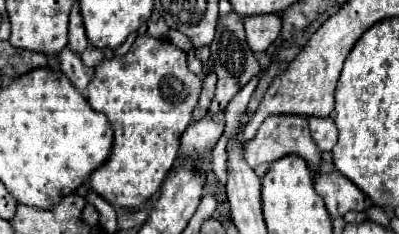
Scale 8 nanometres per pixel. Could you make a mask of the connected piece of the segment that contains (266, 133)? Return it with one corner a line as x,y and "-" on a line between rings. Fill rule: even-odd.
272,115
268,117
258,133
256,133
256,139
248,141
246,147
244,147
244,157
248,161
250,167
258,167
260,163
272,163
276,159
282,159
284,155
300,155
308,167
312,171
318,171
320,167
320,151
316,147
316,143
312,141
310,137
310,129
308,129
308,119
306,117
298,117
298,115

